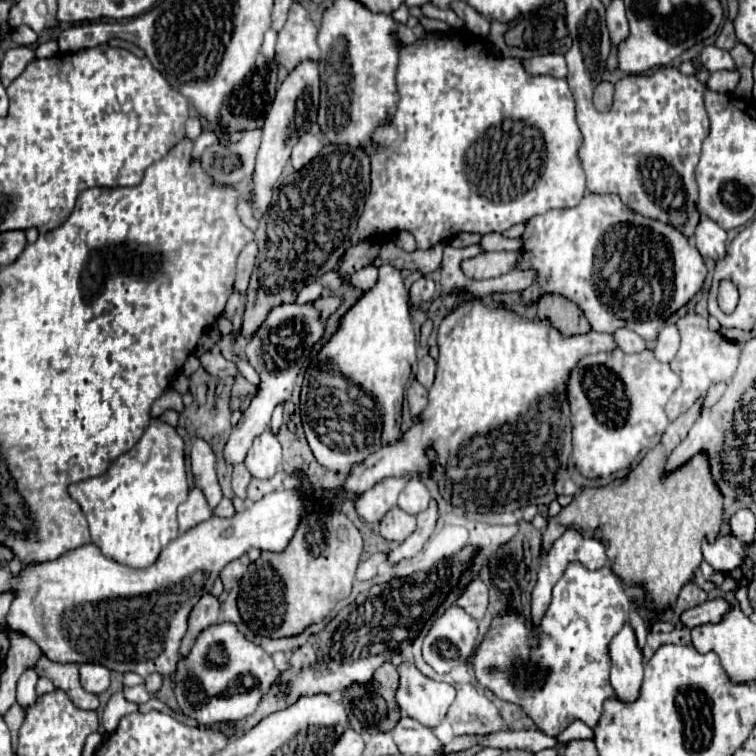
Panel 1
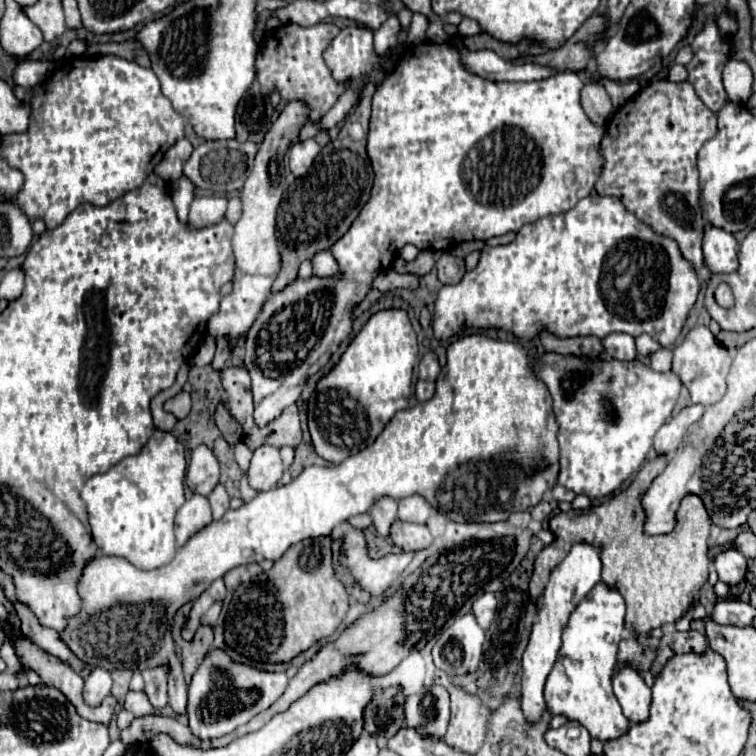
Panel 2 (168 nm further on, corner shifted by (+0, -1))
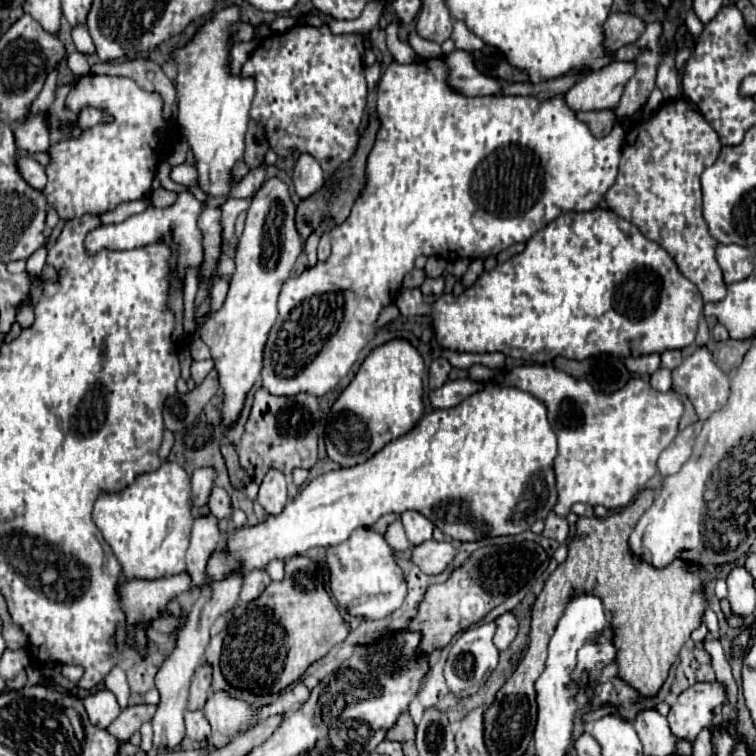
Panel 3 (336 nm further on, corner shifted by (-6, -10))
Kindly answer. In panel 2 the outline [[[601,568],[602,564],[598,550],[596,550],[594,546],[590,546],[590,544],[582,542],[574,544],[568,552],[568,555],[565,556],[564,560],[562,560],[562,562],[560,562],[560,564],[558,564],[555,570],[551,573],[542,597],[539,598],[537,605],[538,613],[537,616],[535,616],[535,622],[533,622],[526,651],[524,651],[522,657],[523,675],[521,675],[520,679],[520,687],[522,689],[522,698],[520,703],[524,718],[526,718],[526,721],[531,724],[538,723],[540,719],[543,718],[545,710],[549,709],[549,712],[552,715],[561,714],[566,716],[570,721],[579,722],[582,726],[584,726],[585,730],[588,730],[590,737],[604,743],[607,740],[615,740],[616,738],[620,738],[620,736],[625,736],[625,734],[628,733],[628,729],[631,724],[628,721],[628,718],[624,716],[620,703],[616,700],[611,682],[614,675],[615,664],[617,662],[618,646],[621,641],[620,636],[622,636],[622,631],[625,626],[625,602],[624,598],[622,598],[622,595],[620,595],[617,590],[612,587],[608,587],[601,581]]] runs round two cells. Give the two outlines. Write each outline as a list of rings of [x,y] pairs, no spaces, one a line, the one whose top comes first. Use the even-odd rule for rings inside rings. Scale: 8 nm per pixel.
[[[586,542],[574,544],[568,555],[551,573],[542,597],[539,598],[538,613],[535,616],[526,651],[522,657],[523,675],[520,679],[522,689],[521,710],[526,721],[531,724],[538,723],[547,710],[543,692],[548,675],[550,675],[550,671],[558,659],[562,634],[569,624],[569,615],[601,582],[601,568],[600,556],[594,546],[590,546]]]
[[[600,582],[588,597],[578,604],[572,614],[569,615],[569,624],[562,634],[562,643],[559,650],[558,659],[550,675],[546,680],[544,696],[547,709],[552,715],[564,715],[570,721],[579,722],[588,730],[590,737],[604,743],[607,740],[615,740],[620,736],[625,736],[631,726],[628,718],[624,716],[620,703],[616,700],[612,688],[612,678],[617,662],[618,646],[624,630],[625,602],[622,595],[612,587],[608,587],[604,582]]]

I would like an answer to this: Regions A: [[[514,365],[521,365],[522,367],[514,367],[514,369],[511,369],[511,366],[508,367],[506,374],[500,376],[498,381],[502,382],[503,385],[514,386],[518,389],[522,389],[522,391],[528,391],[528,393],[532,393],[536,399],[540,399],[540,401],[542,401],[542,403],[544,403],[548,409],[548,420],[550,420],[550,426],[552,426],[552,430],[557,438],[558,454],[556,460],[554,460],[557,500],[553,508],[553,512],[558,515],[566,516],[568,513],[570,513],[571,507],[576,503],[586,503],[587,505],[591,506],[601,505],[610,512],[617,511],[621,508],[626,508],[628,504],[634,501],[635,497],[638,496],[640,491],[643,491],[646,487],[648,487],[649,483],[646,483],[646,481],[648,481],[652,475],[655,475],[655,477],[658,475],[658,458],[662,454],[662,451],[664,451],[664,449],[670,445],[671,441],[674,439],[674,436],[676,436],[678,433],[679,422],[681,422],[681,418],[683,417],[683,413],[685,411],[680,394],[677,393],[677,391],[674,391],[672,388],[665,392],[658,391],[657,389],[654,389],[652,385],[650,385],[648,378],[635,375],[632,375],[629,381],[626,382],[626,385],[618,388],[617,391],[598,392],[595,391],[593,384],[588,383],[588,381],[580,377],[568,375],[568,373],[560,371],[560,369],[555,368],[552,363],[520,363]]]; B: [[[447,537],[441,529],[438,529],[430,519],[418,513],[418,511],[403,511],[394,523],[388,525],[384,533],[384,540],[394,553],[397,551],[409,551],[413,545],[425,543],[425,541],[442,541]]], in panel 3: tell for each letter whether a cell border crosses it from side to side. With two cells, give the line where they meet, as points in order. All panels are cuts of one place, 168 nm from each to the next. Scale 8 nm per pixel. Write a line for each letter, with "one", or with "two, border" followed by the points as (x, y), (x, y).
A: one
B: two, border (400, 517), (405, 535), (411, 545)

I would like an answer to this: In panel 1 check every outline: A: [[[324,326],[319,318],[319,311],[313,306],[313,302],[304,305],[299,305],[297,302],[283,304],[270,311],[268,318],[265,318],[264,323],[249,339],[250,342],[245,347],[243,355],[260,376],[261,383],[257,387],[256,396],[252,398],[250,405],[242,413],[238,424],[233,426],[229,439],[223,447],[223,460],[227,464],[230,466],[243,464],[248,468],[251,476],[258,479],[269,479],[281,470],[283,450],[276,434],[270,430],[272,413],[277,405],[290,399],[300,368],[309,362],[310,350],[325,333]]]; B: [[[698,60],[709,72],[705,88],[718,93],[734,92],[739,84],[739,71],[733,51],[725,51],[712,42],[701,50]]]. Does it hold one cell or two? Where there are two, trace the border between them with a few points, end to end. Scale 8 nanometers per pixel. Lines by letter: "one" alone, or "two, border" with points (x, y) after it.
A: two, border (269, 430), (263, 430), (251, 442), (243, 463)
B: two, border (736, 70), (724, 69), (709, 73)

